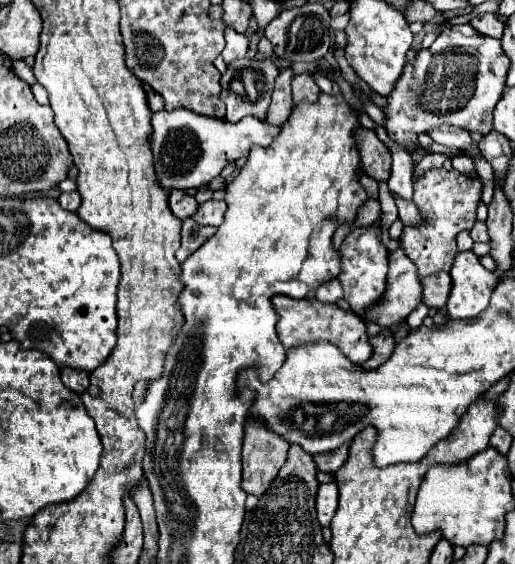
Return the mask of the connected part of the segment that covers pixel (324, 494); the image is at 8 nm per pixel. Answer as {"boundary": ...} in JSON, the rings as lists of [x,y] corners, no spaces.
{"boundary":[[[326,483],[320,485],[318,489],[318,499],[316,499],[316,511],[318,511],[318,521],[322,527],[330,527],[330,521],[336,513],[338,507],[338,487],[336,483]]]}

